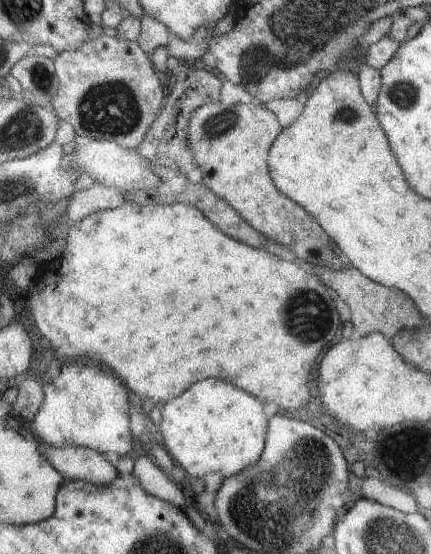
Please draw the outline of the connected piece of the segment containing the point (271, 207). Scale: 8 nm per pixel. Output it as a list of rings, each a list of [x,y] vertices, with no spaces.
[[[215,103],[197,108],[188,128],[188,140],[194,163],[201,173],[200,181],[217,197],[235,207],[237,213],[255,231],[263,233],[267,241],[283,245],[296,258],[314,267],[345,270],[349,264],[333,254],[328,235],[313,216],[298,203],[281,195],[267,175],[267,149],[279,131],[281,127],[277,125],[275,117],[262,105],[248,103],[225,109],[221,104]]]

